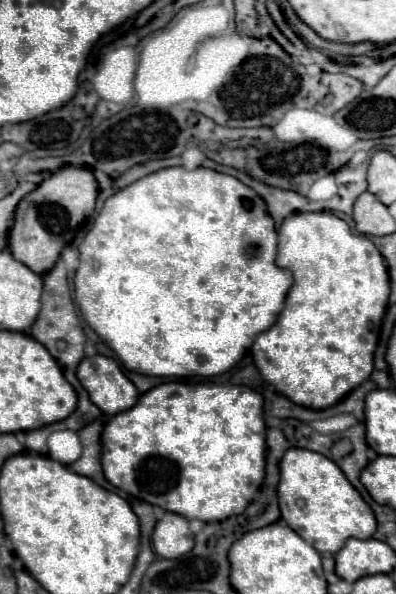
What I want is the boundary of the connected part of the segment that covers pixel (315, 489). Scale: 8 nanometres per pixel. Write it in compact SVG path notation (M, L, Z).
M293 448L281 458L279 470L281 482L277 486L277 498L281 506L281 518L317 552L335 554L349 538L367 540L375 534L377 520L373 510L349 484L333 460L305 448Z

